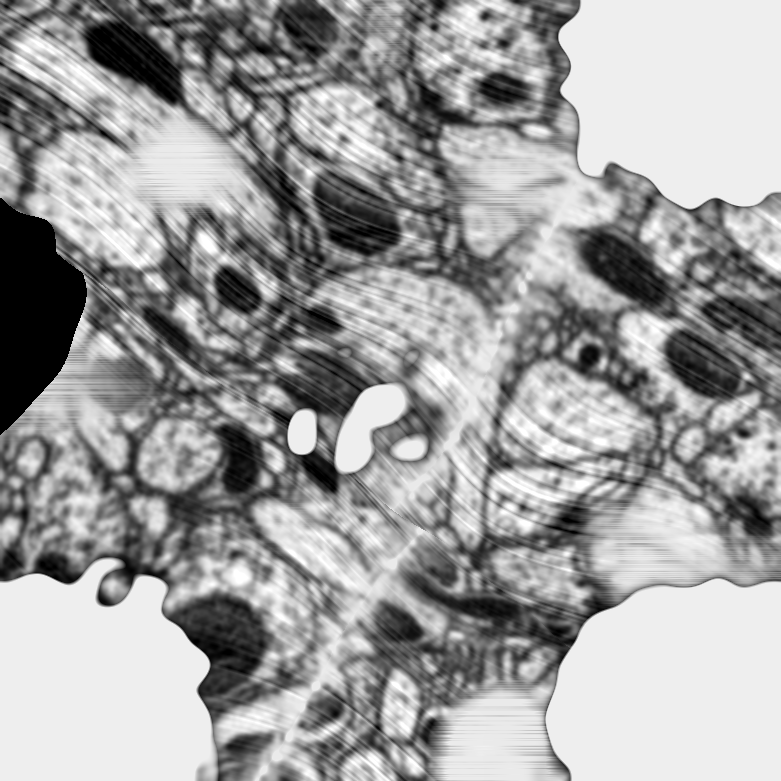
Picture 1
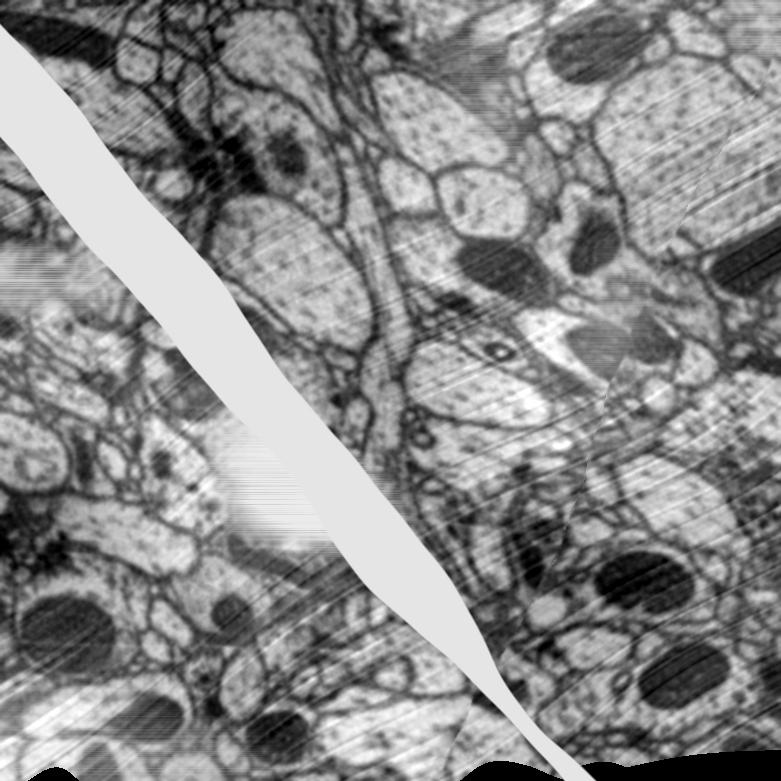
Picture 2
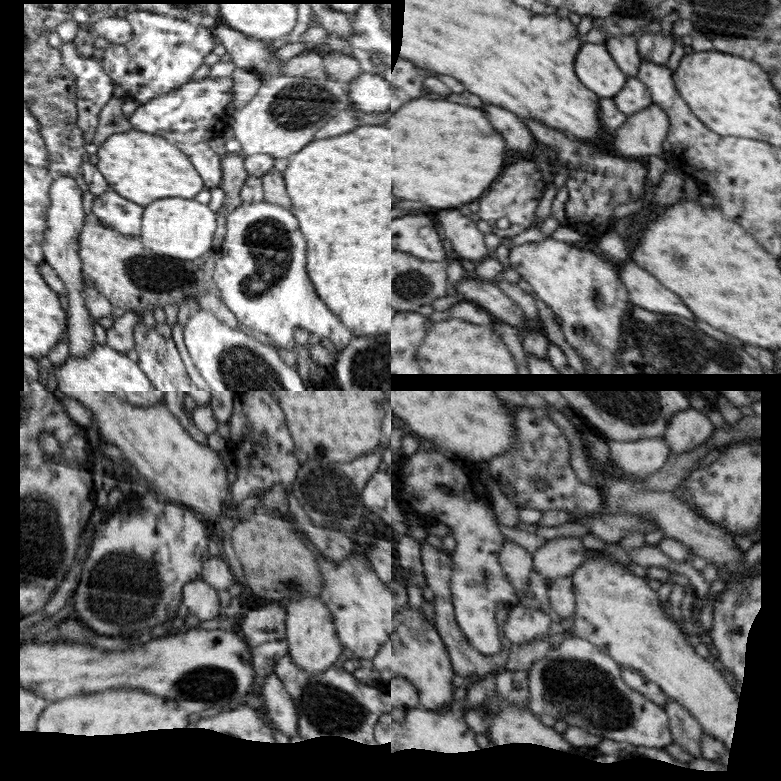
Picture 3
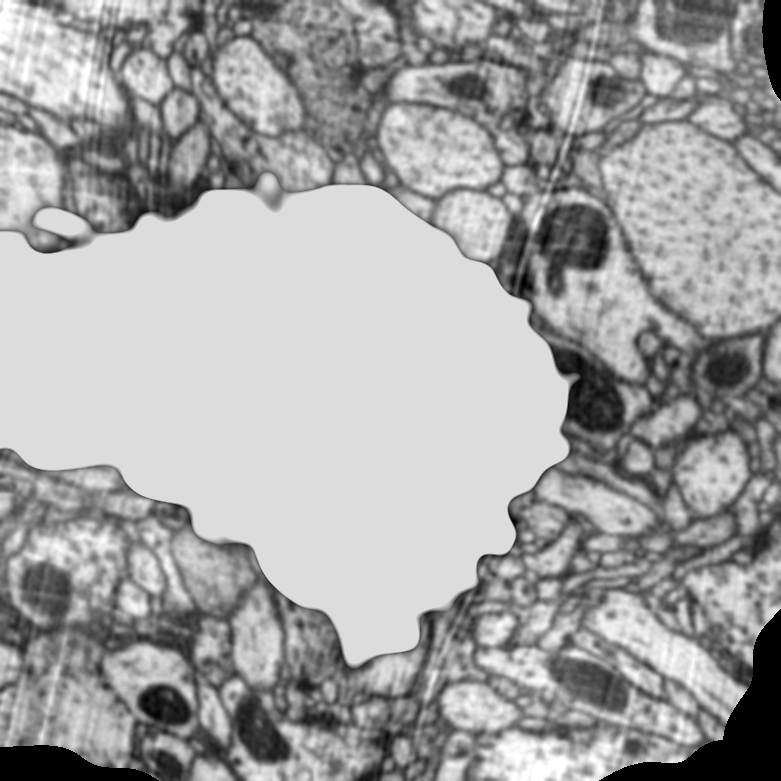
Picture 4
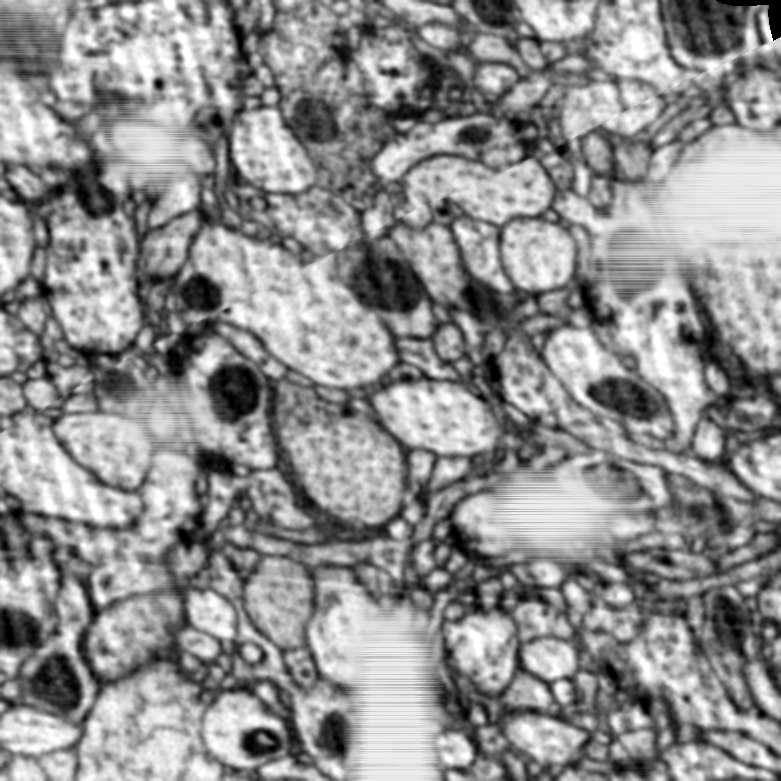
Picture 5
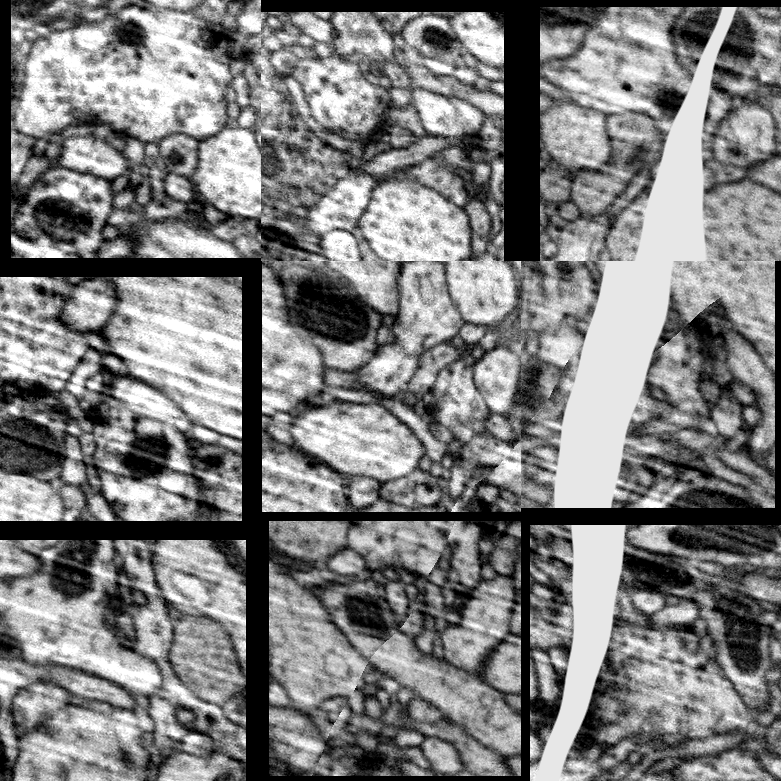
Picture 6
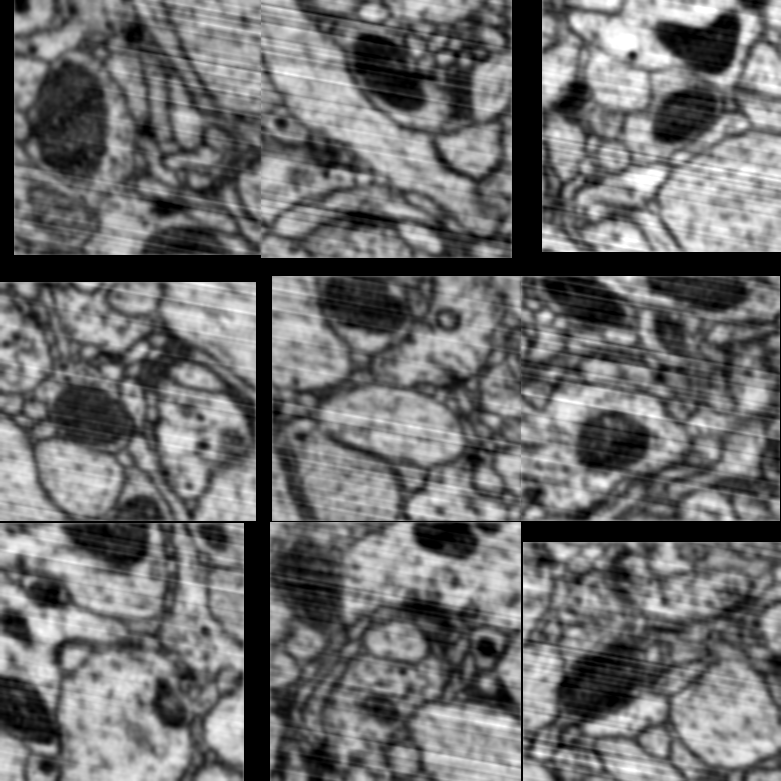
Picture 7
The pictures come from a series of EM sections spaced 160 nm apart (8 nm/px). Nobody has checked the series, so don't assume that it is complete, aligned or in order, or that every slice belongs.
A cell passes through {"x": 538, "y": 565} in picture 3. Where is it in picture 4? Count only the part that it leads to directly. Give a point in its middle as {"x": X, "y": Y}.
{"x": 552, "y": 561}

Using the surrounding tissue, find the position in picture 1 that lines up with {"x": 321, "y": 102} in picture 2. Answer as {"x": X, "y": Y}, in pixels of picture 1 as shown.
{"x": 389, "y": 169}

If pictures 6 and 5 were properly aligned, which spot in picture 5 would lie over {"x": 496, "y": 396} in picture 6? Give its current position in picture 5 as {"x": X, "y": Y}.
{"x": 559, "y": 367}

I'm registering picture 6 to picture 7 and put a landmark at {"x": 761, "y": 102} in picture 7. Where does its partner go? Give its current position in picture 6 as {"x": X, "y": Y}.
{"x": 750, "y": 153}

